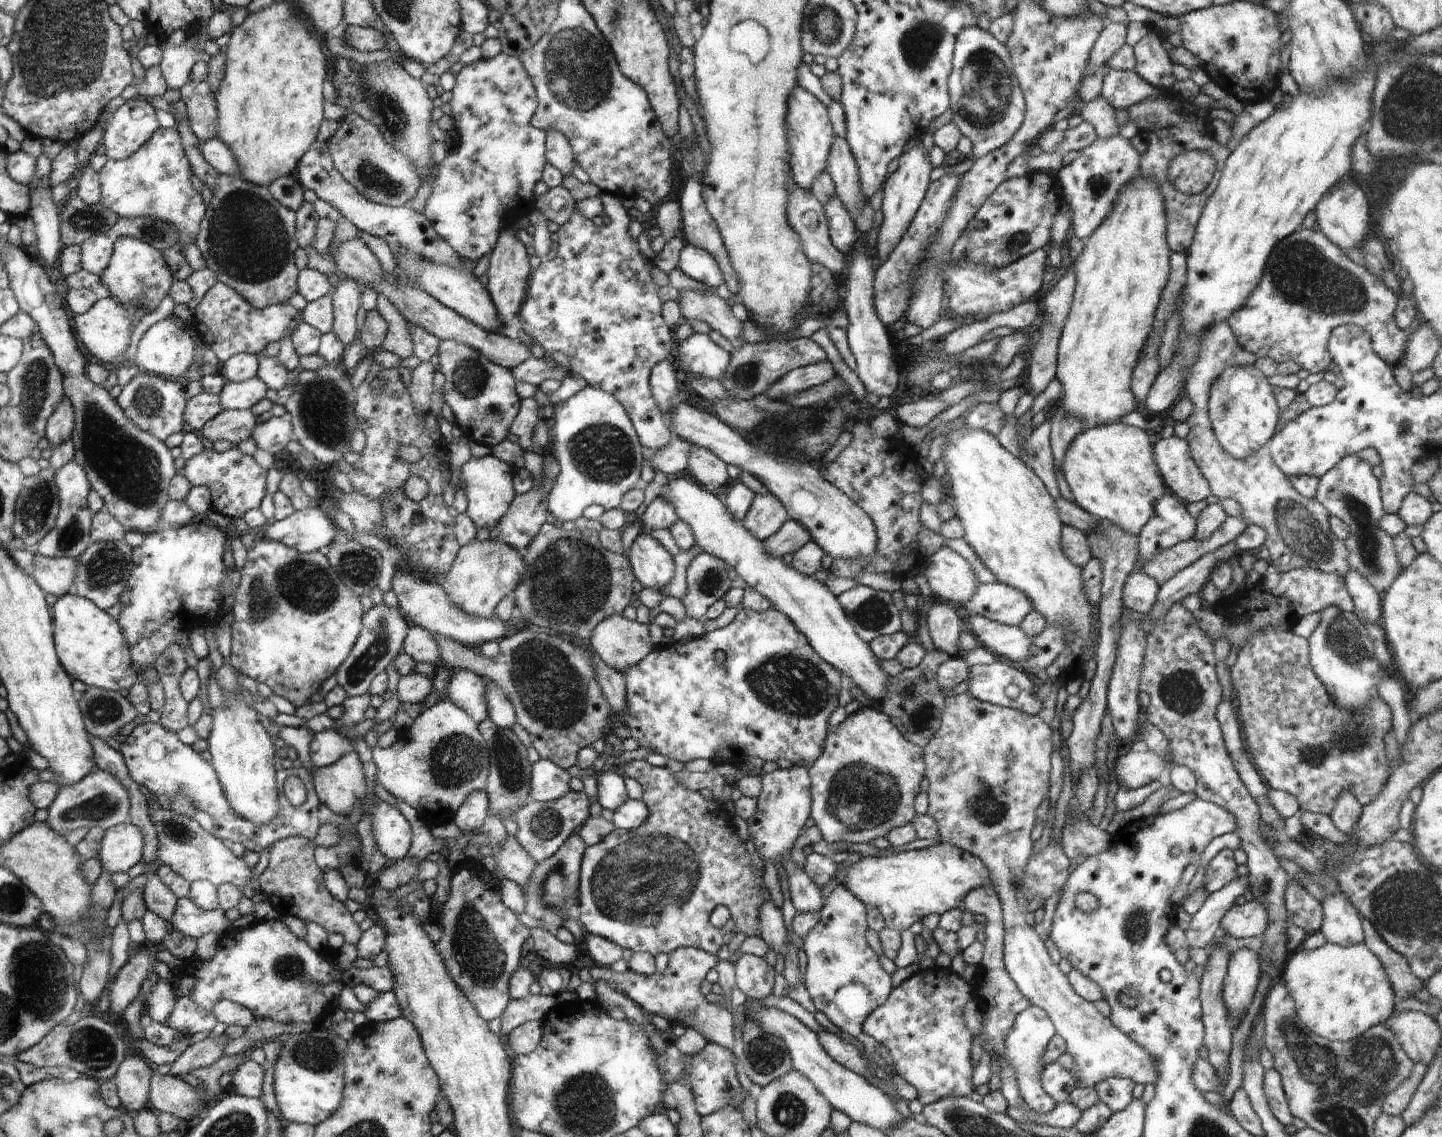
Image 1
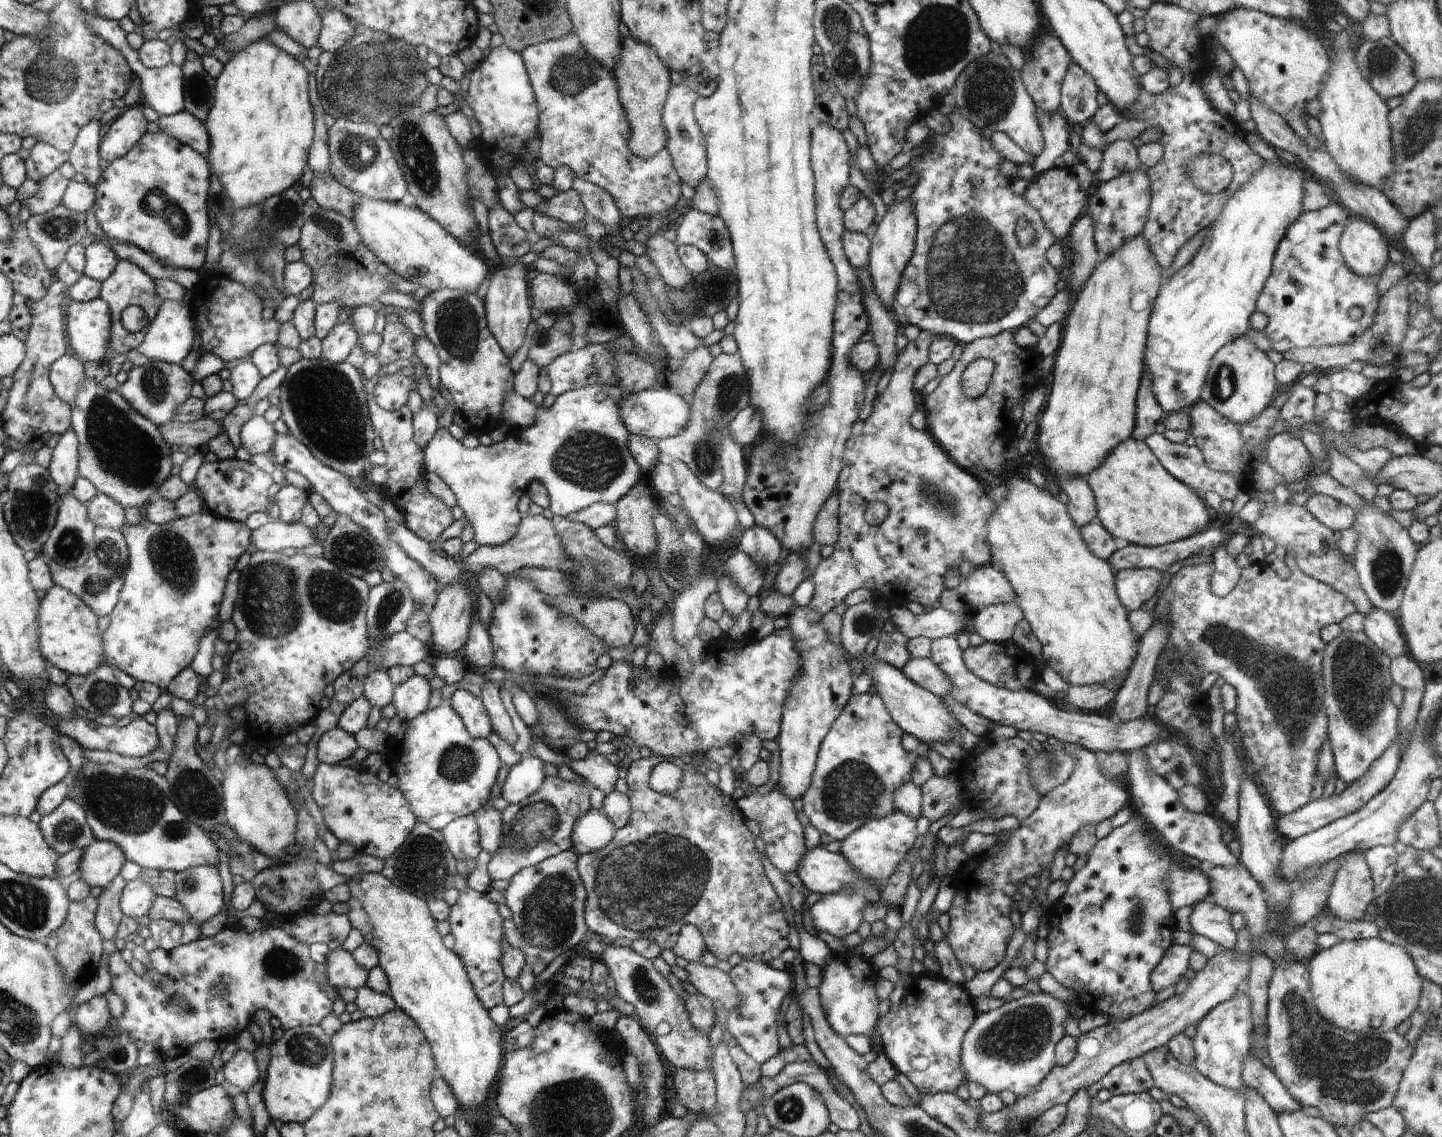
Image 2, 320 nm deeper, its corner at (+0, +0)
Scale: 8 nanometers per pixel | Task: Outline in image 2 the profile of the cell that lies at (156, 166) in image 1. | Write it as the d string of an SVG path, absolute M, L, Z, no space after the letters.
M162 132L148 133L120 159L102 171L95 188L93 211L105 236L149 252L175 269L200 271L208 242L208 207L212 172L209 162L196 149Z

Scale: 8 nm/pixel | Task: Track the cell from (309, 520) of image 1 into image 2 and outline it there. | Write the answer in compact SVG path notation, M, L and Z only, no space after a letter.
M270 518L268 522L255 531L256 540L253 540L254 550L276 551L294 548L300 550L314 542L312 530L301 521L286 522L280 518Z

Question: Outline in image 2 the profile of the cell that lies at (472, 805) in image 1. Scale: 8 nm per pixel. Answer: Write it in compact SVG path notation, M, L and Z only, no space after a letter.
M466 815L449 822L442 830L443 839L457 861L465 862L476 859L480 854L480 835L472 815Z

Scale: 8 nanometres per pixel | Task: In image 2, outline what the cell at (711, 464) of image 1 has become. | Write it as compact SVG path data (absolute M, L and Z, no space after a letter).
M739 352L721 353L714 357L708 372L688 400L691 414L687 426L674 436L660 439L660 454L684 464L709 489L716 491L723 481L719 457L723 433L727 430L727 424L749 404L749 388L748 373Z

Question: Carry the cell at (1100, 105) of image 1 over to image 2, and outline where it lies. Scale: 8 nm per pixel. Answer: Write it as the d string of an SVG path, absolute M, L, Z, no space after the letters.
M1119 139L1110 143L1102 154L1100 170L1096 173L1096 178L1102 181L1109 181L1123 172L1137 171L1140 168L1146 170L1131 141Z

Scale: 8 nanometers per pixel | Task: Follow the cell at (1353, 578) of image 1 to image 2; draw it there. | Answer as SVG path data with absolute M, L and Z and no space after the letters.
M1375 608L1364 616L1362 631L1390 660L1394 657L1409 656L1400 624L1390 613Z

